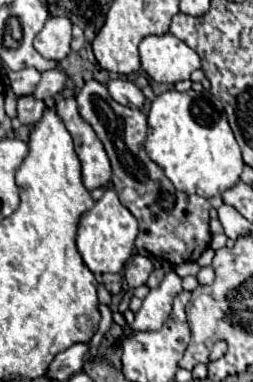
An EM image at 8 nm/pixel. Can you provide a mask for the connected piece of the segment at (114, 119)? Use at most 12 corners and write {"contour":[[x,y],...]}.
{"contour":[[77,93],[111,161],[135,247],[171,265],[213,239],[205,197],[175,191],[143,147],[147,117]]}

